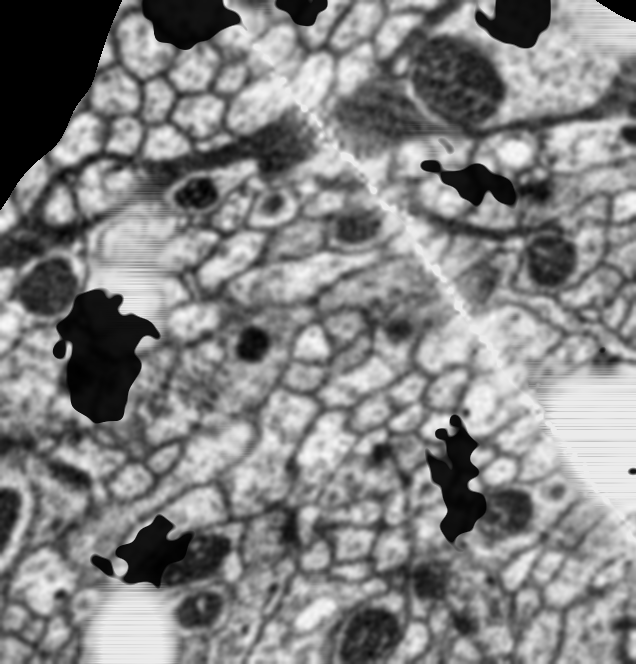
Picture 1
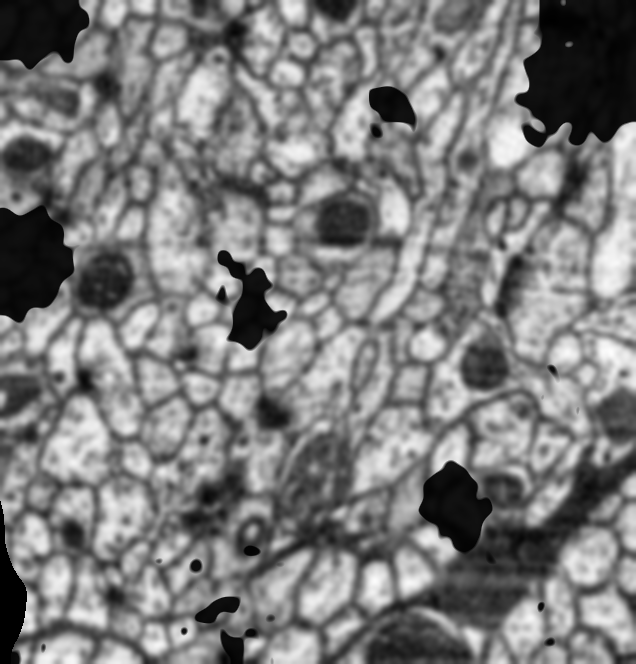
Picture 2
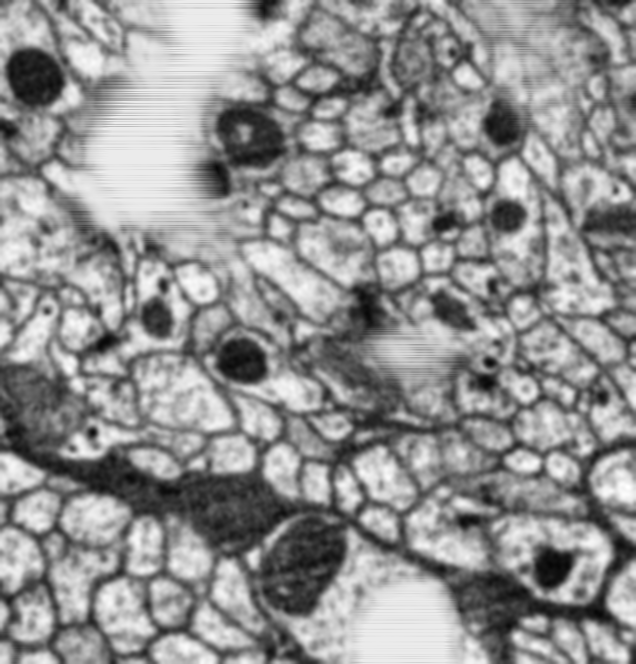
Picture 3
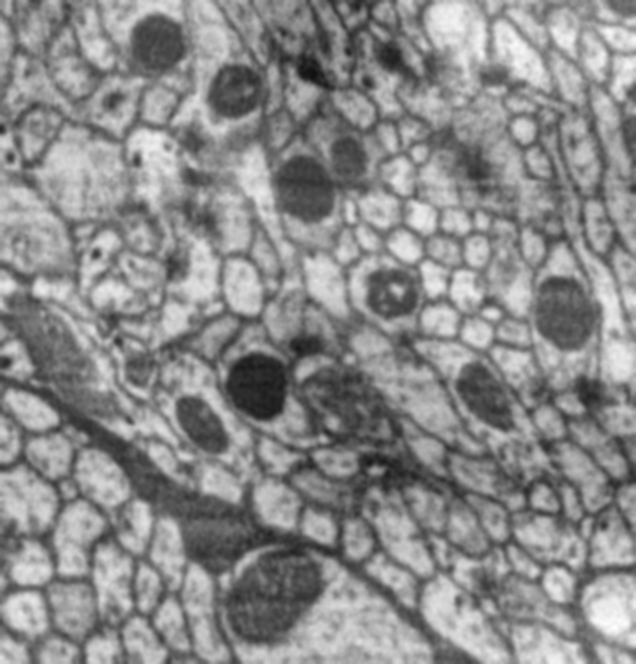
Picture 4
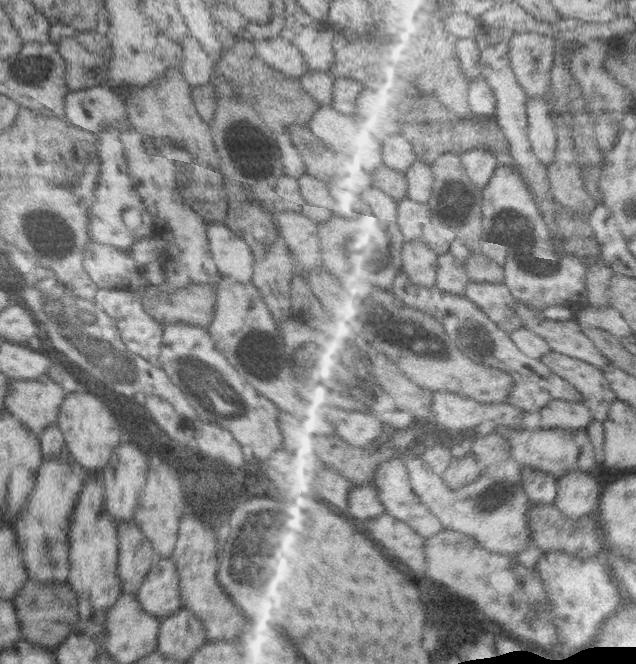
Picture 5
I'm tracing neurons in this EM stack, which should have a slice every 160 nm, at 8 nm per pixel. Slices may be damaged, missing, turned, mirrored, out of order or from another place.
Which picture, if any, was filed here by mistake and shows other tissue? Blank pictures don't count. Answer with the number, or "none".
none

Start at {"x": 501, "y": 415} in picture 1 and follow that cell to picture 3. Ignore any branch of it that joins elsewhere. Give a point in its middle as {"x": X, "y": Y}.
{"x": 380, "y": 222}

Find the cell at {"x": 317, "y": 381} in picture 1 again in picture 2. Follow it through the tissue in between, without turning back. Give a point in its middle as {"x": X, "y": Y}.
{"x": 423, "y": 306}

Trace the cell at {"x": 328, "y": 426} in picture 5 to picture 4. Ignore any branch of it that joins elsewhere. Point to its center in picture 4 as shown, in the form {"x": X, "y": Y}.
{"x": 278, "y": 461}

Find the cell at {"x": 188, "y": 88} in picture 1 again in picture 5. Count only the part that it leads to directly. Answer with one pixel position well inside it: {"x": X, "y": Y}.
{"x": 5, "y": 463}

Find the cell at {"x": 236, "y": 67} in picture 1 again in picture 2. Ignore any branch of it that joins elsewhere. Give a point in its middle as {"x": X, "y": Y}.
{"x": 630, "y": 574}

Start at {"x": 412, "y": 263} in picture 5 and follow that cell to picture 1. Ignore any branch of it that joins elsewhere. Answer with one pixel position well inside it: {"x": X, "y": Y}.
{"x": 510, "y": 341}

